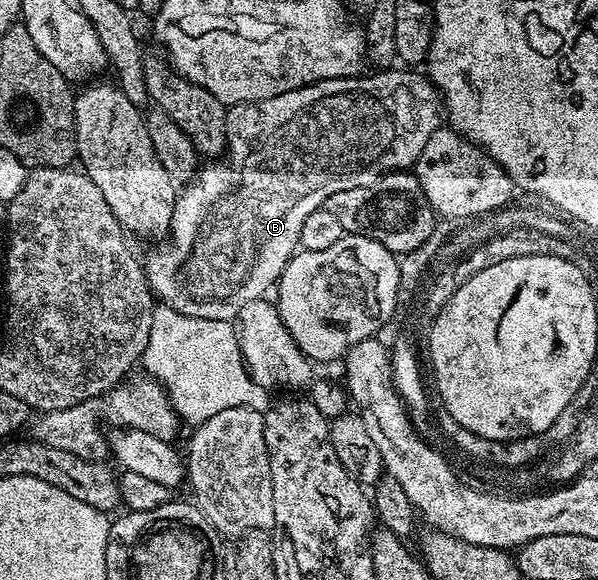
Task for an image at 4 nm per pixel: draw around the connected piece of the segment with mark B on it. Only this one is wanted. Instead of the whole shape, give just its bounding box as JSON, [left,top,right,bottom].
[144,66,443,321]

